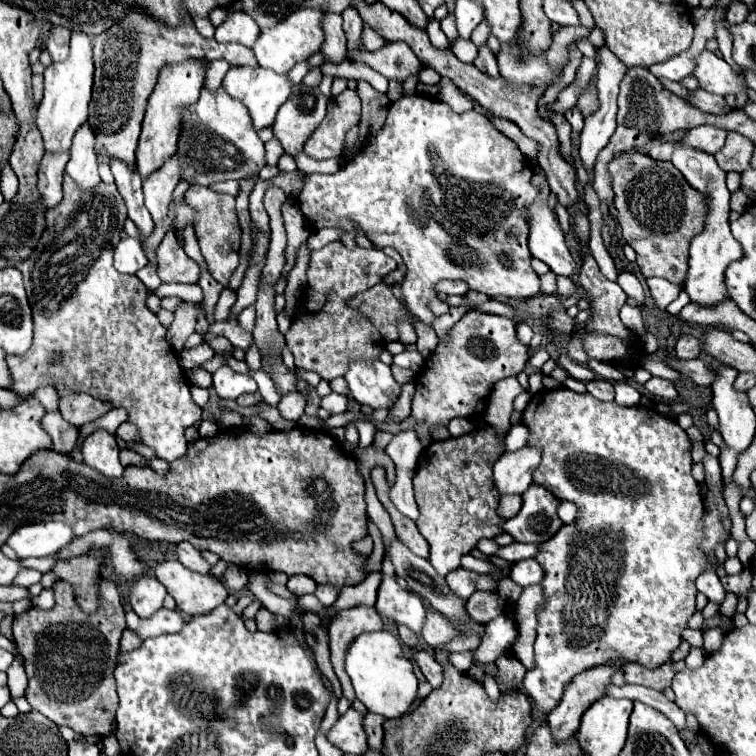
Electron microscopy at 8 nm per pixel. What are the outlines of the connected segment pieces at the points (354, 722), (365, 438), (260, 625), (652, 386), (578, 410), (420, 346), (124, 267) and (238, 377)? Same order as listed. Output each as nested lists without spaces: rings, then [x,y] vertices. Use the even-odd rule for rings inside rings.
[[[349,708],[329,730],[327,740],[341,748],[345,754],[365,754],[367,734],[363,730],[363,718],[363,714]]]
[[[355,420],[357,430],[359,430],[359,448],[369,448],[373,442],[373,434],[375,434],[375,426],[371,422],[365,420]]]
[[[261,608],[255,617],[257,623],[257,630],[262,632],[272,632],[274,627],[276,627],[275,615],[269,612],[265,608]],[[274,620],[274,625],[273,625]]]
[[[651,378],[647,384],[645,384],[645,390],[653,396],[653,398],[657,398],[657,400],[669,400],[669,402],[673,402],[679,394],[675,392],[675,386],[669,382],[669,380],[663,380],[663,378]]]
[[[557,388],[557,390],[543,390],[533,394],[529,406],[523,412],[521,422],[529,430],[527,446],[541,448],[541,464],[533,472],[533,482],[547,488],[553,492],[559,500],[569,500],[577,506],[577,520],[573,524],[565,524],[549,542],[541,544],[541,552],[535,556],[543,568],[545,568],[545,578],[543,578],[543,588],[547,596],[547,604],[543,606],[543,612],[539,612],[539,628],[537,628],[537,640],[535,640],[535,668],[527,670],[525,676],[525,692],[529,686],[529,696],[533,698],[535,710],[539,716],[549,714],[561,700],[565,684],[579,672],[589,670],[599,664],[607,664],[611,660],[621,660],[621,662],[639,662],[647,668],[655,668],[659,664],[665,664],[671,656],[671,652],[679,646],[681,640],[681,630],[687,626],[689,618],[695,614],[695,576],[707,568],[707,560],[699,556],[699,532],[701,532],[701,518],[703,518],[703,500],[699,496],[699,484],[691,476],[691,454],[689,454],[689,438],[685,430],[677,426],[675,420],[655,412],[653,408],[643,408],[643,406],[633,406],[633,408],[623,408],[617,406],[615,402],[601,402],[591,394],[577,394],[567,388]]]
[[[417,320],[415,332],[417,332],[417,336],[419,336],[419,340],[417,340],[417,350],[421,352],[423,358],[429,358],[429,356],[433,354],[433,350],[437,348],[437,344],[439,344],[439,338],[437,338],[435,330],[431,330],[429,326],[423,326],[423,324]]]
[[[123,238],[115,248],[115,268],[121,274],[135,274],[147,264],[145,252],[137,238]]]
[[[221,366],[213,372],[213,388],[219,394],[219,398],[225,400],[235,400],[241,394],[249,394],[257,390],[257,384],[251,376],[239,374],[231,370],[229,366]]]

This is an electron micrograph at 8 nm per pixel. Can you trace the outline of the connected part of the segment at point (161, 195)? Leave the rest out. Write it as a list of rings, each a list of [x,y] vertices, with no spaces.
[[[173,154],[159,170],[155,170],[151,176],[143,180],[145,206],[151,212],[155,224],[161,224],[167,216],[171,194],[181,180],[181,172],[183,168],[179,162],[179,154]]]

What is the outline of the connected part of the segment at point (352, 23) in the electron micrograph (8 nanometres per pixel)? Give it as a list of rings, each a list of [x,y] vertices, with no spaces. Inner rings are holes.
[[[347,8],[343,12],[343,28],[347,34],[347,50],[361,50],[361,30],[363,30],[363,20],[355,8]]]

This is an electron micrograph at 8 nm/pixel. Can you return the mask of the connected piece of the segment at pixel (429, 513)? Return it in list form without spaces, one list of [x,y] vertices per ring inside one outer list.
[[[489,424],[461,438],[433,442],[421,452],[417,474],[413,478],[415,500],[421,512],[417,528],[431,546],[431,566],[439,576],[447,576],[459,568],[461,556],[471,552],[481,538],[503,534],[501,524],[505,520],[495,512],[499,494],[491,484],[493,462],[503,452],[505,446]]]

